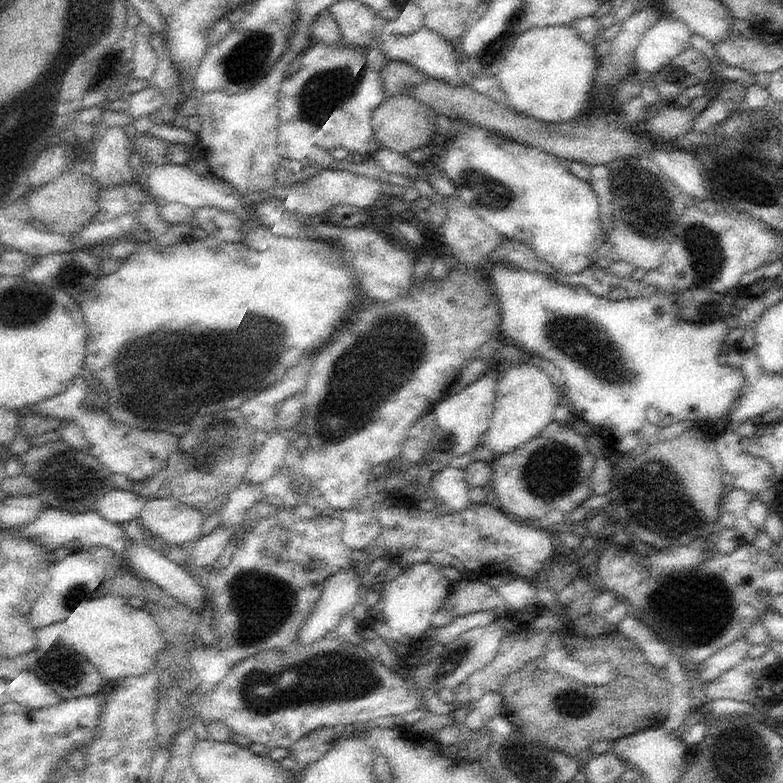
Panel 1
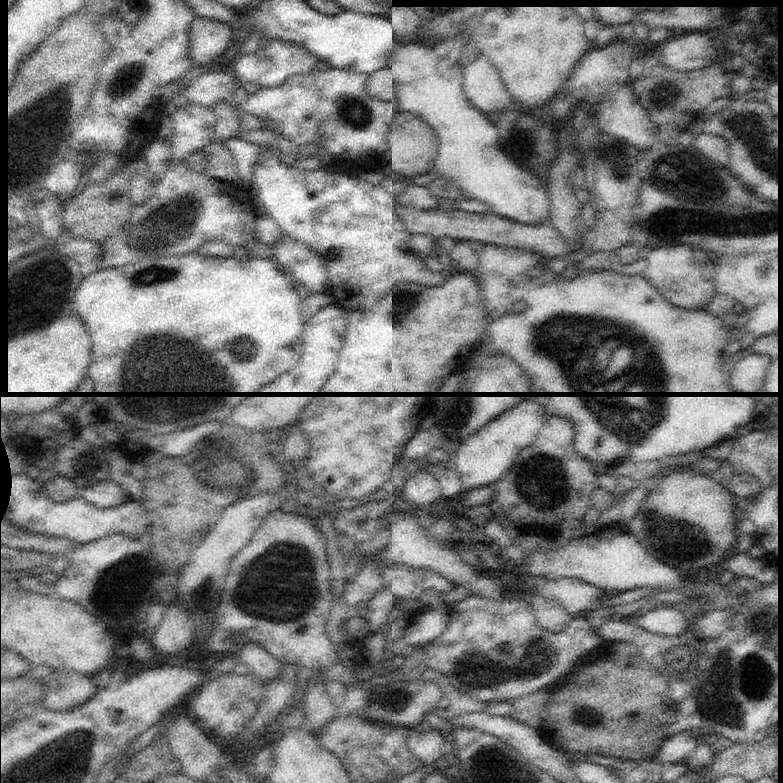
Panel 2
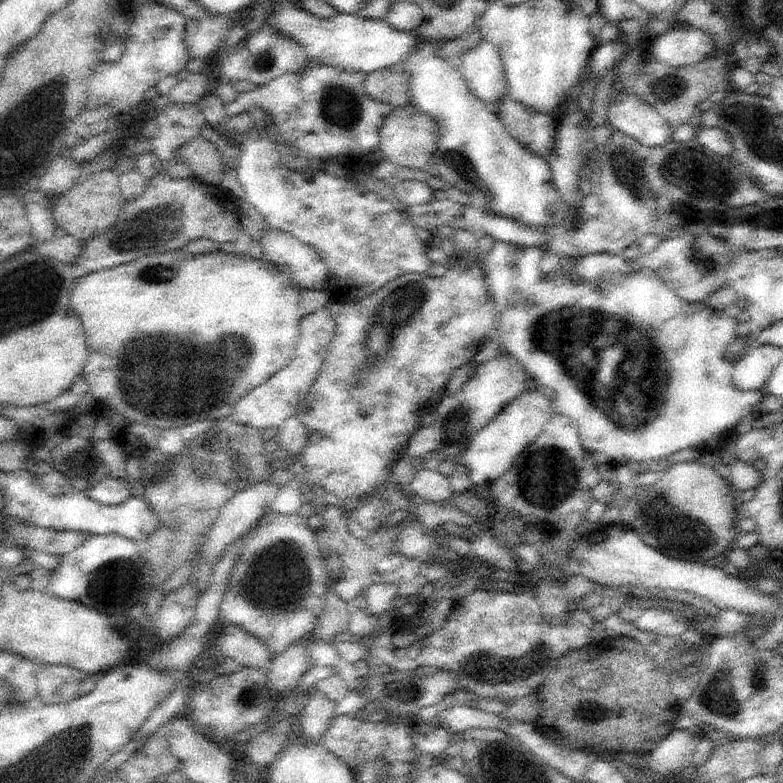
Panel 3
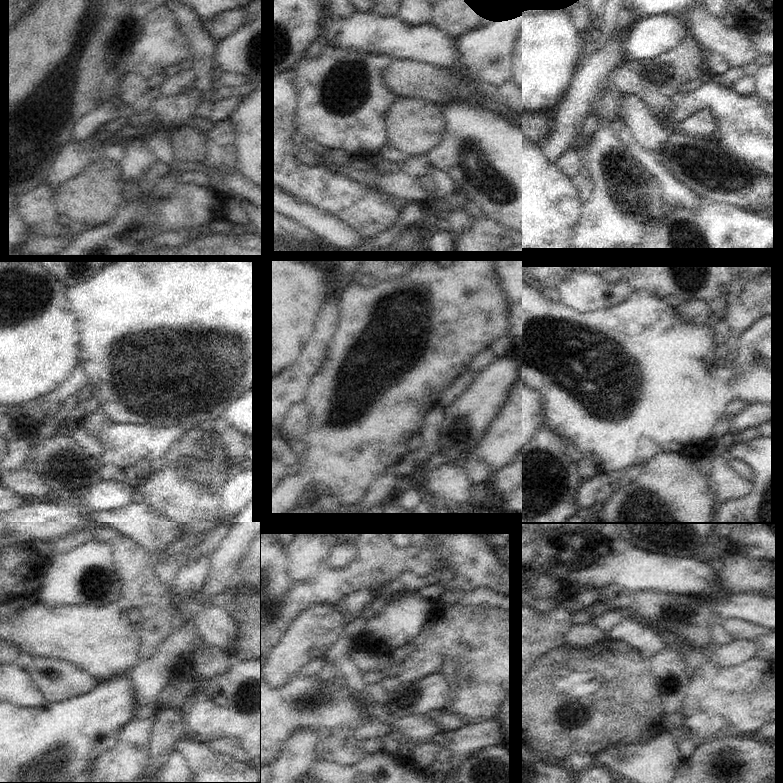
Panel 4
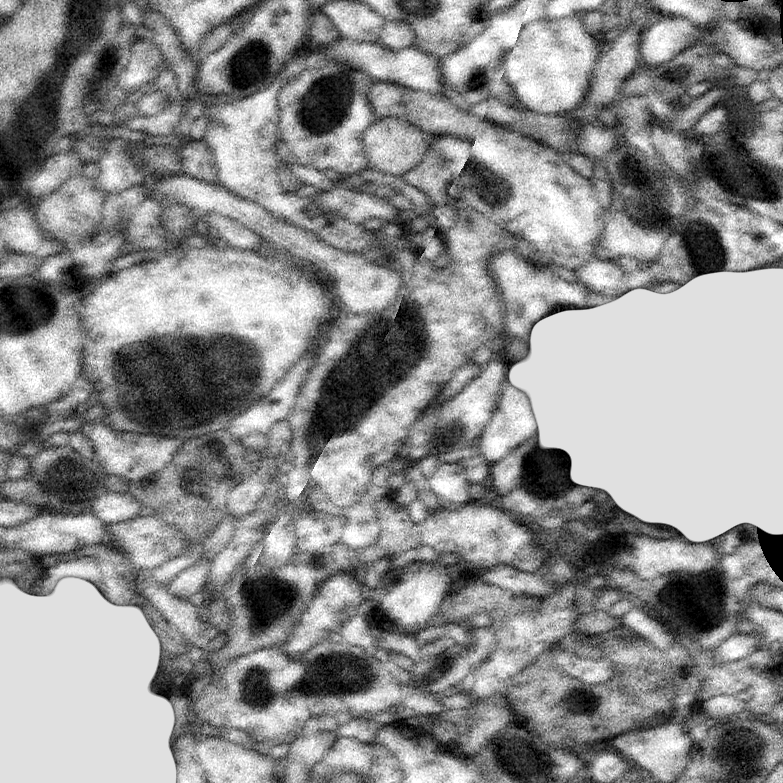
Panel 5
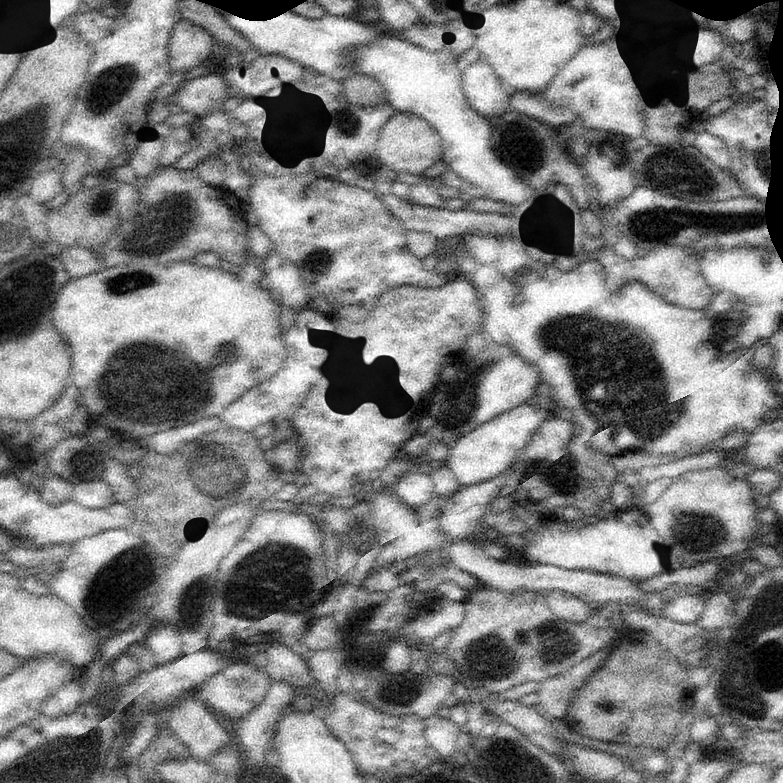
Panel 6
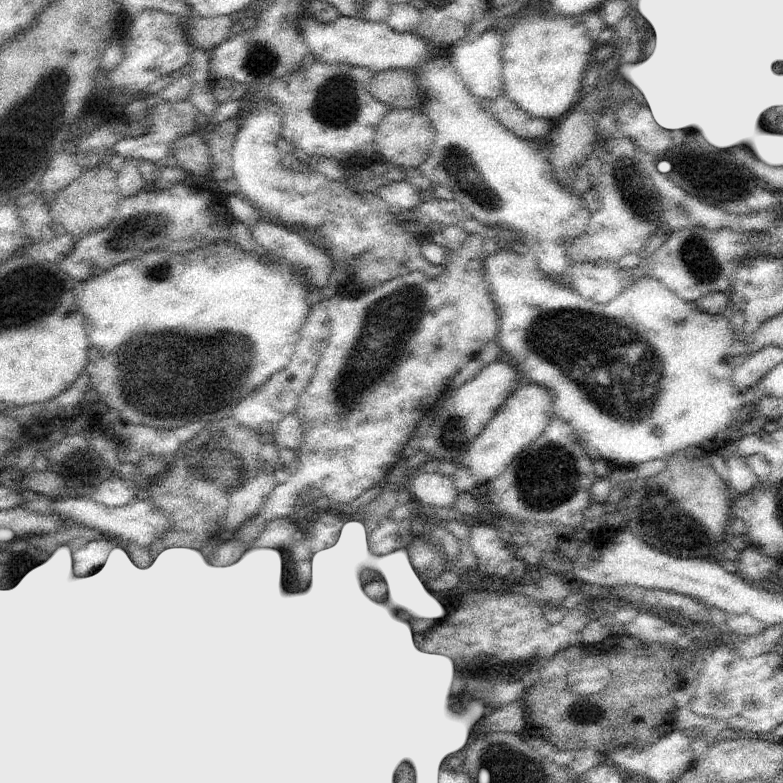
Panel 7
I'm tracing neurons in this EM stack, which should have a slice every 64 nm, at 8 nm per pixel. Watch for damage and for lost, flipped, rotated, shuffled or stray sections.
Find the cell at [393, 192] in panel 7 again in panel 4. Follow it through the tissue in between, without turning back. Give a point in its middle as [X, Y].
[403, 185]

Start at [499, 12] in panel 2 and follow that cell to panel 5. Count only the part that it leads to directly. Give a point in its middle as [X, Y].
[551, 63]

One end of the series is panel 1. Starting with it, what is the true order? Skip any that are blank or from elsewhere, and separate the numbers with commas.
1, 5, 4, 7, 3, 2, 6

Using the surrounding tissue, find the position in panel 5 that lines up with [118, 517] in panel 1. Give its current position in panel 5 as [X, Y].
[117, 520]

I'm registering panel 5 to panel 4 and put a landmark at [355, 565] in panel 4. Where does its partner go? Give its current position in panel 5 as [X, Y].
[375, 542]

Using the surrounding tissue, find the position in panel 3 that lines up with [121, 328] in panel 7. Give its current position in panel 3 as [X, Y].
[121, 328]

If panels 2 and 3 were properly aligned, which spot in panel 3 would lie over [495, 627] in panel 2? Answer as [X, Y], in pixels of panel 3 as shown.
[501, 622]

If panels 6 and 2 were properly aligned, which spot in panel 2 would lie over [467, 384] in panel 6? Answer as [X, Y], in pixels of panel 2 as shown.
[470, 386]

